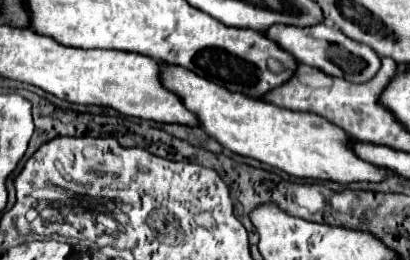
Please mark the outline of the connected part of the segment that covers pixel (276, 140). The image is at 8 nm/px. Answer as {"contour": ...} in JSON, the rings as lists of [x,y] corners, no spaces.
{"contour":[[[158,63],[162,67],[162,85],[180,97],[186,109],[196,115],[198,127],[216,139],[226,149],[258,159],[266,165],[278,167],[288,175],[302,179],[332,179],[340,183],[352,181],[382,181],[388,171],[374,167],[358,159],[346,143],[352,139],[340,127],[322,119],[314,113],[290,111],[284,107],[274,107],[272,103],[262,103],[262,99],[252,99],[242,93],[226,91],[200,75],[194,75],[190,69],[174,67],[170,63]]]}

